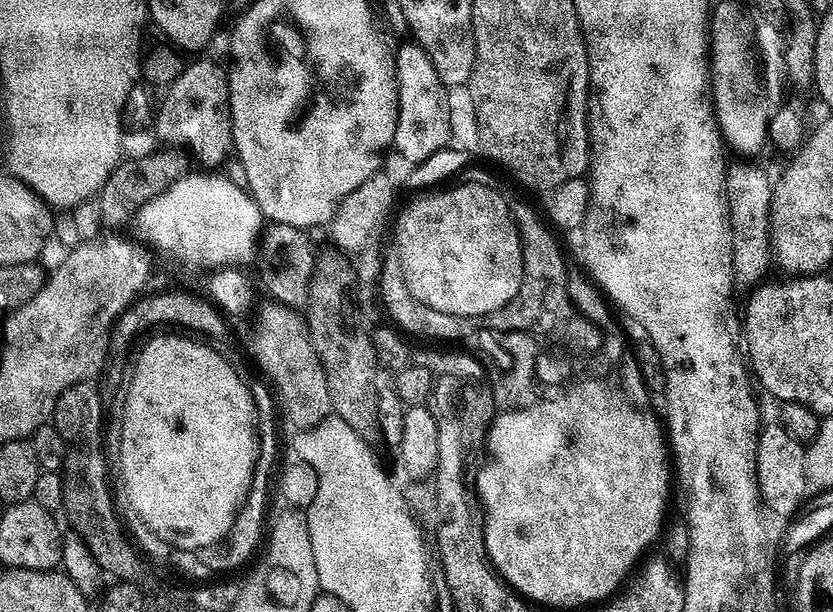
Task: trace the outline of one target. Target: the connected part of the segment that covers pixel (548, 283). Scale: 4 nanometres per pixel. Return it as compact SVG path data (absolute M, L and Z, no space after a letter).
M528 204L511 205L512 220L520 235L520 245L524 255L524 277L518 294L502 310L494 310L489 316L455 316L442 314L442 310L430 310L406 286L402 278L399 255L392 254L380 264L380 300L384 303L384 312L389 316L391 323L401 333L409 337L414 335L429 336L433 330L440 336L440 340L460 340L471 332L476 332L480 327L493 328L496 334L501 332L525 332L528 327L538 328L541 331L552 331L555 335L551 340L561 339L568 342L569 348L577 351L591 351L596 346L596 331L589 328L588 321L582 317L575 317L571 311L570 301L564 299L564 273L561 268L560 257L557 255L562 244L555 240L553 229L538 215Z

